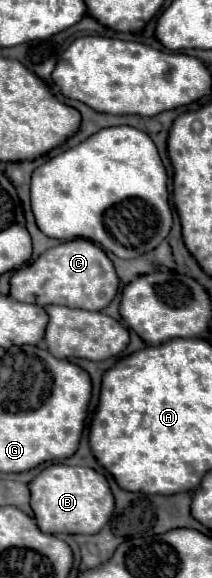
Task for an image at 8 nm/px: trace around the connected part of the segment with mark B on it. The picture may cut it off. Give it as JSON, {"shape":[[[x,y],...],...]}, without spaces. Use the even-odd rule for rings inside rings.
{"shape":[[[62,463],[48,465],[30,481],[30,507],[44,533],[98,533],[114,511],[114,497],[104,475],[90,467],[70,467]]]}

